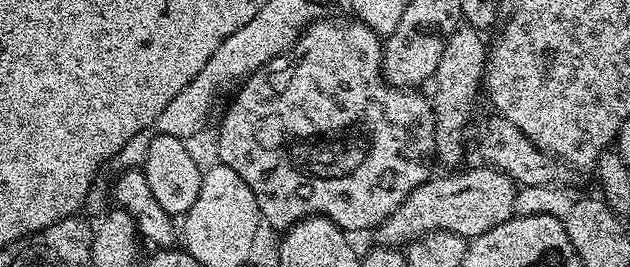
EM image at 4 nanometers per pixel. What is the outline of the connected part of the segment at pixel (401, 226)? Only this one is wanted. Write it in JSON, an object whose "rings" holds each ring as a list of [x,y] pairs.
{"rings":[[[487,164],[479,165],[465,174],[448,172],[445,178],[433,176],[414,188],[414,192],[402,200],[399,208],[376,227],[375,241],[389,248],[404,248],[414,239],[436,230],[454,232],[471,240],[490,232],[490,228],[498,228],[498,224],[506,224],[506,220],[515,215],[514,202],[518,187],[502,171]]]}

